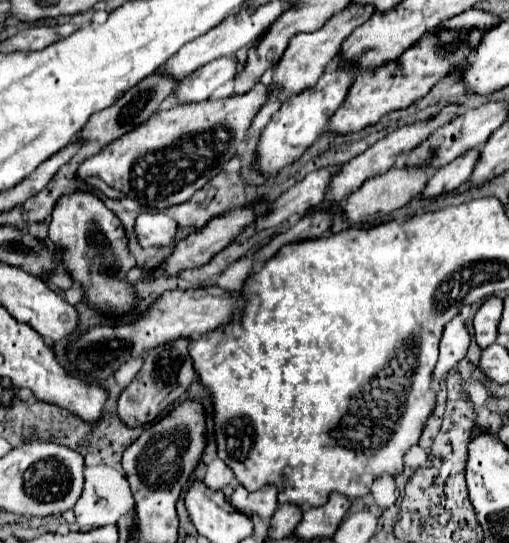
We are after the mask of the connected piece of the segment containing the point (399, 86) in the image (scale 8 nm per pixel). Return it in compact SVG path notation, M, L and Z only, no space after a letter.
M474 28L474 32L432 30L426 32L426 36L422 36L416 44L412 44L406 52L402 52L398 60L384 64L384 68L378 68L378 72L358 72L346 100L332 116L328 132L348 134L348 132L362 130L364 126L376 124L388 112L408 108L412 102L424 98L434 84L438 84L454 68L468 62L468 56L474 52L474 48L478 48L484 34L486 32L478 32L478 28Z

